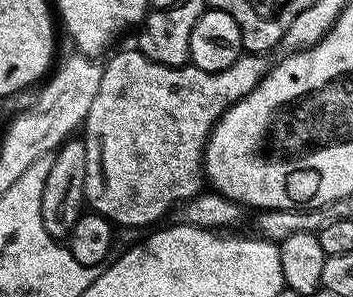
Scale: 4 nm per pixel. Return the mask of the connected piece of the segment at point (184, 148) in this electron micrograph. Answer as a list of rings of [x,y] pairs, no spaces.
[[[139,49],[132,50],[117,51],[109,60],[104,60],[99,93],[95,93],[95,101],[91,101],[91,109],[83,124],[87,165],[85,201],[96,214],[118,228],[152,228],[162,222],[160,219],[165,214],[169,215],[203,191],[205,144],[209,142],[213,126],[232,103],[239,102],[247,93],[251,93],[251,89],[255,89],[271,63],[265,60],[268,58],[264,54],[245,53],[227,69],[204,71],[192,65],[168,67],[153,63]]]

